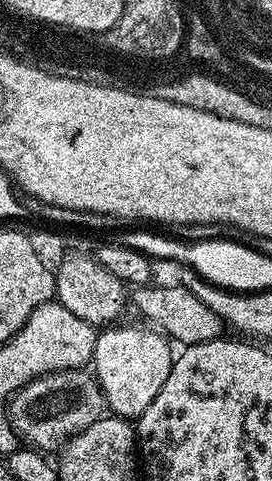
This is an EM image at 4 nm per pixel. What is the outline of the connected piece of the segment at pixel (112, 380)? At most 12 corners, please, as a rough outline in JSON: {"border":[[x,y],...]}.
{"border":[[152,327],[96,334],[94,376],[117,418],[139,419],[174,360]]}

